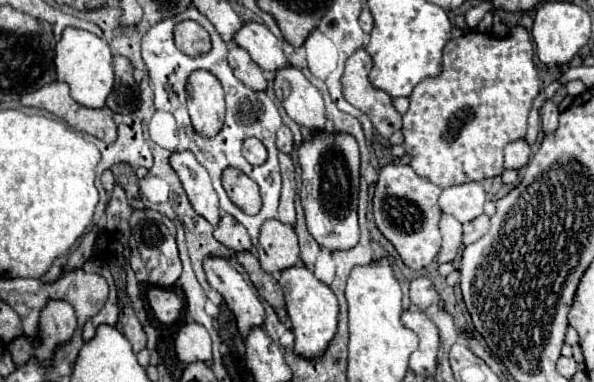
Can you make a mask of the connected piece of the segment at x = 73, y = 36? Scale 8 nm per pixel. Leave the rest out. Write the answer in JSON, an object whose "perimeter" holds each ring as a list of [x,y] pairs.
{"perimeter":[[[67,27],[61,41],[55,45],[55,69],[57,79],[69,83],[71,97],[83,107],[105,107],[105,99],[113,87],[113,67],[111,67],[109,43],[95,33]]]}

